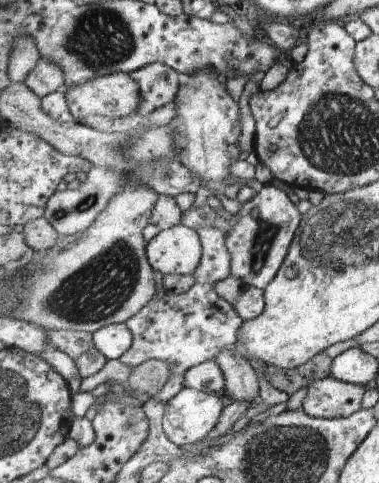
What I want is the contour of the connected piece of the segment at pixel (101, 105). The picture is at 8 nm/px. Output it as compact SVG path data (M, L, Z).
M109 74L95 78L91 82L73 86L65 93L67 104L74 120L80 120L90 115L100 115L107 118L123 118L137 114L137 107L141 102L141 86L133 79L131 74Z

